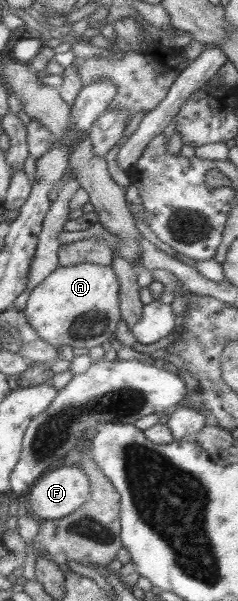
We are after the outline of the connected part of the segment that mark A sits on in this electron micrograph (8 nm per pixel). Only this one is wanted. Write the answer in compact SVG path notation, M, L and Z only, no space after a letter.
M80 263L58 266L38 286L31 290L28 296L28 304L23 314L28 318L28 323L42 337L42 340L50 344L68 344L72 348L94 348L109 340L116 332L118 322L122 320L120 304L120 283L110 265L98 265L92 263Z

